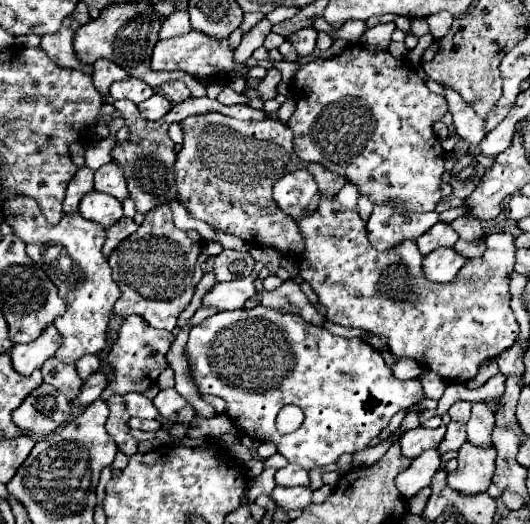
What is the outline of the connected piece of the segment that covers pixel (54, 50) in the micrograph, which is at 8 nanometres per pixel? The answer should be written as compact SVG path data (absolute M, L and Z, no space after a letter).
M66 18L56 34L42 36L40 48L48 54L48 58L52 58L54 64L76 68L76 70L84 70L84 72L90 74L92 66L82 64L80 60L76 60L76 52L72 48L72 38L74 38L74 32L78 30L78 26L80 24L76 24L72 18Z

